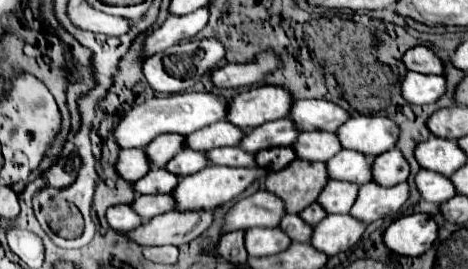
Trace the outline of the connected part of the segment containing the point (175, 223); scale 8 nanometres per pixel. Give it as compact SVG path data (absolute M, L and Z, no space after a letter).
M173 210L169 214L155 216L145 222L145 226L127 234L141 246L183 246L201 236L213 222L213 212L209 210Z

